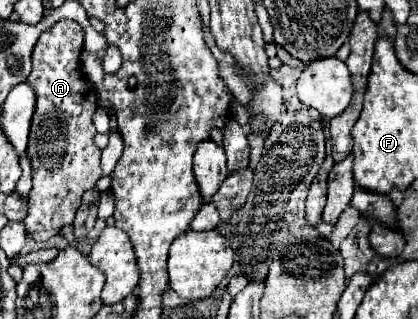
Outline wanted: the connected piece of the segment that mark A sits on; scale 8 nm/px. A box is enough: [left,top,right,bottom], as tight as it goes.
[24,20,102,242]

